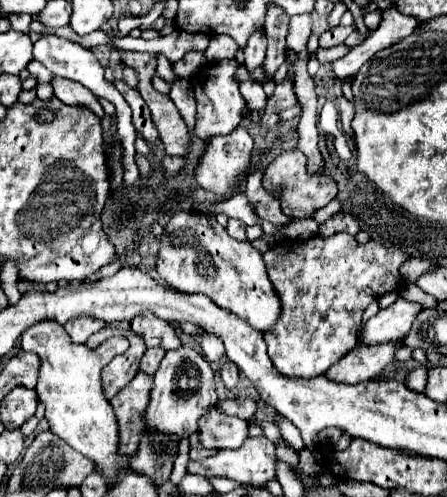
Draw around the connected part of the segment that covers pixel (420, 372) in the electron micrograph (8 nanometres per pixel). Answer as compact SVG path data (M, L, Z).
M417 366L417 368L409 370L407 376L405 376L405 384L415 392L423 392L423 388L427 384L427 368Z

